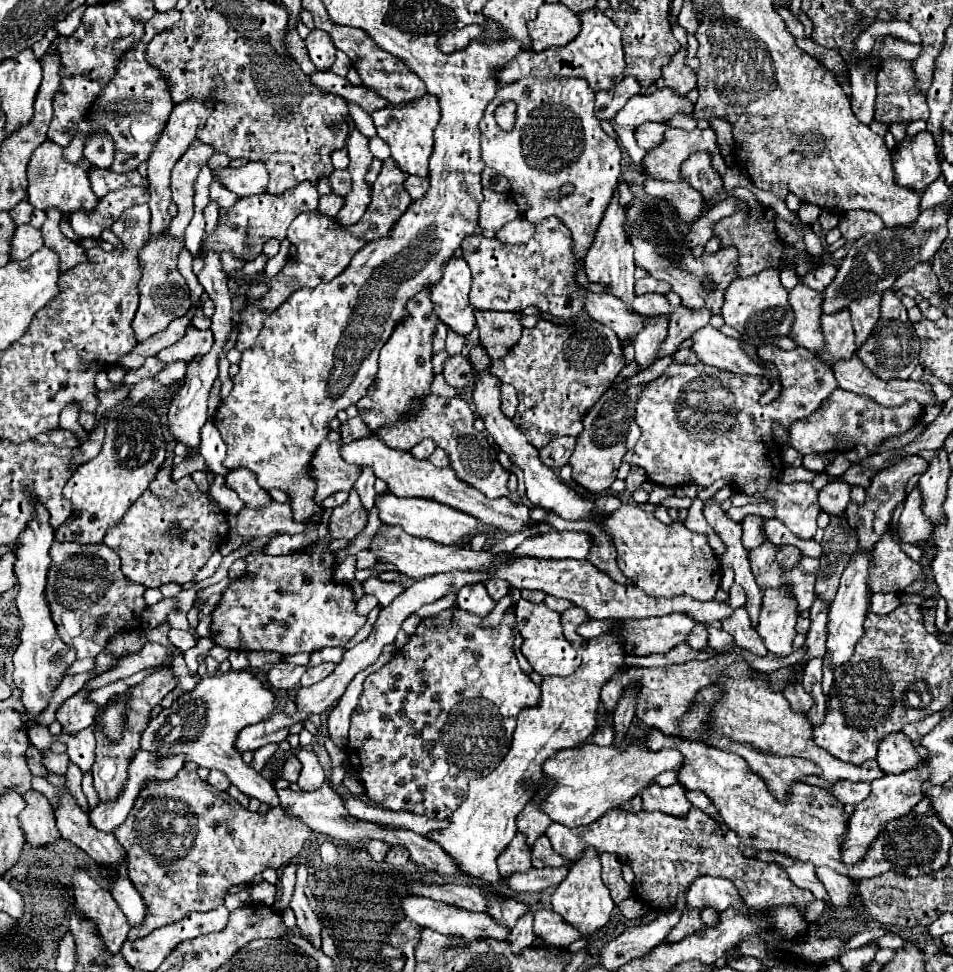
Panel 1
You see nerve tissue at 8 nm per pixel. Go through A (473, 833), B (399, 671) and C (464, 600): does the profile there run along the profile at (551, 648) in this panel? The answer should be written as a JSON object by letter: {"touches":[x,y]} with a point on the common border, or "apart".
{"A":{"touches":[574,650]},"B":{"touches":[515,617]},"C":"apart"}

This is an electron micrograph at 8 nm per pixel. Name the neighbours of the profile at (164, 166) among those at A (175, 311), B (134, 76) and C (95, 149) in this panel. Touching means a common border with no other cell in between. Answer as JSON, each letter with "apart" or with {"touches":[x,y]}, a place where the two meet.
{"A":{"touches":[159,231]},"B":{"touches":[160,133]},"C":"apart"}

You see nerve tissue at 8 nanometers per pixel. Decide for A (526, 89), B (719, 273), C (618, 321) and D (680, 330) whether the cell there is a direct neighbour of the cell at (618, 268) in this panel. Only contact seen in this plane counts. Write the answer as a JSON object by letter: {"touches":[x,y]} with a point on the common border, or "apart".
{"A":{"touches":[597,229]},"B":{"touches":[625,230]},"C":{"touches":[619,301]},"D":"apart"}

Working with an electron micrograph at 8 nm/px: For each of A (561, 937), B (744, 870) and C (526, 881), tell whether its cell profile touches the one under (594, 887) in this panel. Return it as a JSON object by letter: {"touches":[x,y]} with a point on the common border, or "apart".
{"A":{"touches":[565,921]},"B":{"touches":[583,853]},"C":{"touches":[563,878]}}

